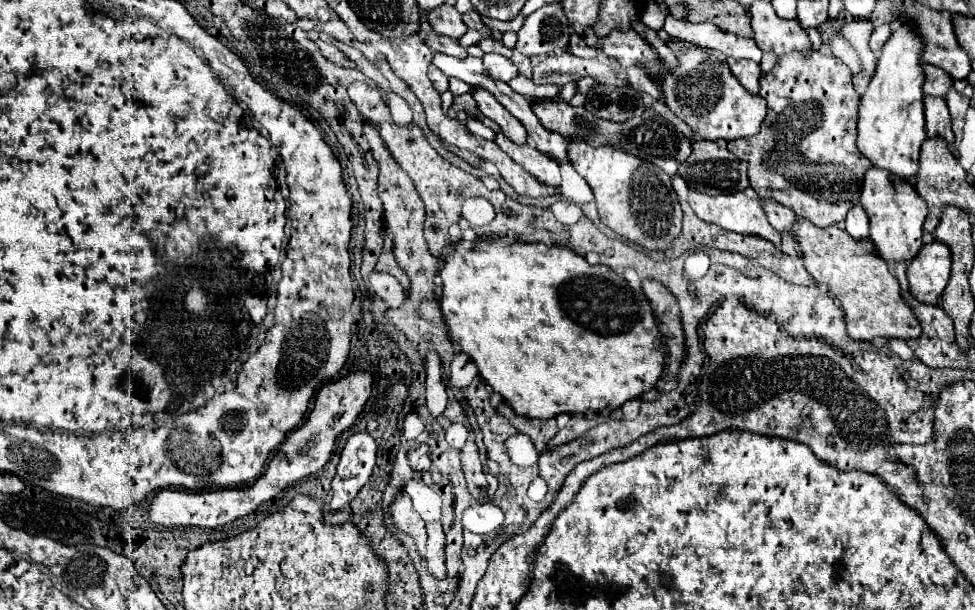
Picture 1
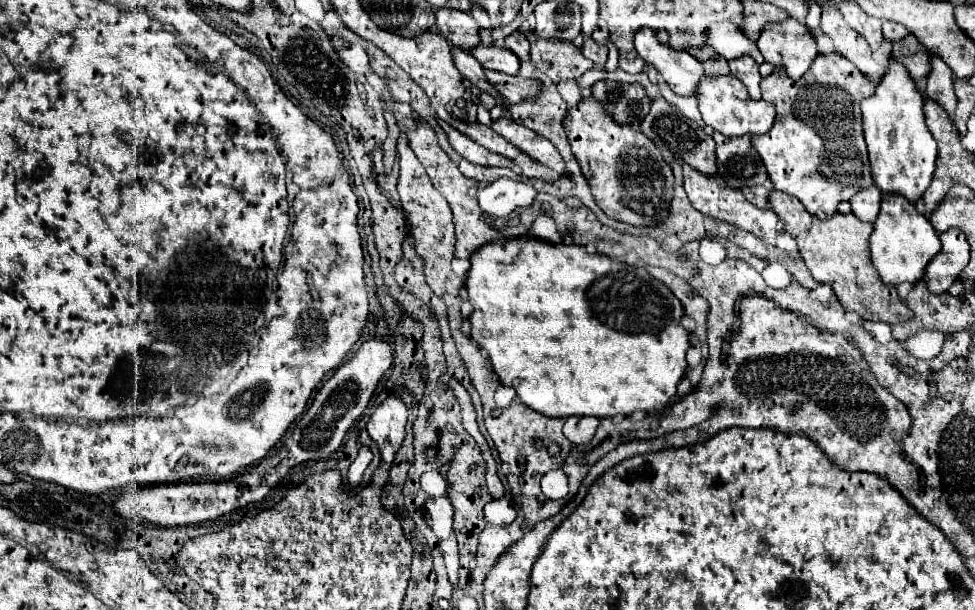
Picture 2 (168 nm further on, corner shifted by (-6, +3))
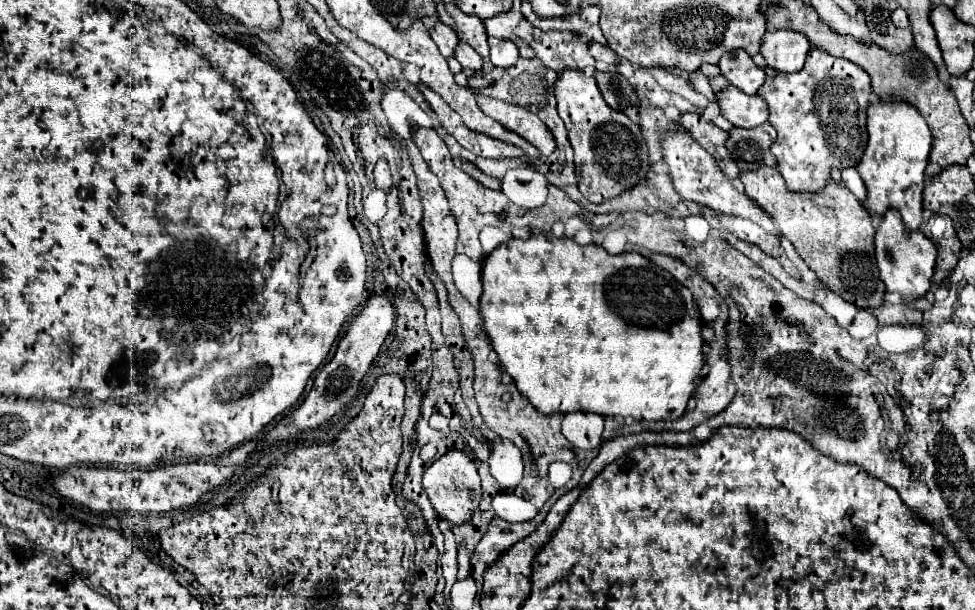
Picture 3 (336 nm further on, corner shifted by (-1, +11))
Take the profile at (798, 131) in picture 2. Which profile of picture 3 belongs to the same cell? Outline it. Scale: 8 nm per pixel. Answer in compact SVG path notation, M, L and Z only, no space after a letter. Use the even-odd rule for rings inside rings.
M816 47L808 51L802 71L766 77L758 95L766 99L770 125L778 133L770 151L776 155L778 171L790 191L818 193L830 181L832 169L844 171L860 163L868 141L866 107L870 91L870 77L864 69Z

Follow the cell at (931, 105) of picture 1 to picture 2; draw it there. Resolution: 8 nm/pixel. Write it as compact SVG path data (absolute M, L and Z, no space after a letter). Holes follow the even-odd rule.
M935 53L931 55L931 73L927 75L925 93L953 117L957 107L957 97L953 93L953 75L951 69Z

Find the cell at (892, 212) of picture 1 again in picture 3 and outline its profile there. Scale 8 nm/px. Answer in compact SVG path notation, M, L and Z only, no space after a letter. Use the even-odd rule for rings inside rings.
M888 209L884 213L876 235L874 235L874 249L876 249L876 263L880 269L880 279L886 285L886 291L898 291L900 295L924 295L930 289L930 279L934 273L936 261L936 247L922 231L908 231L902 223L902 217L896 209Z

